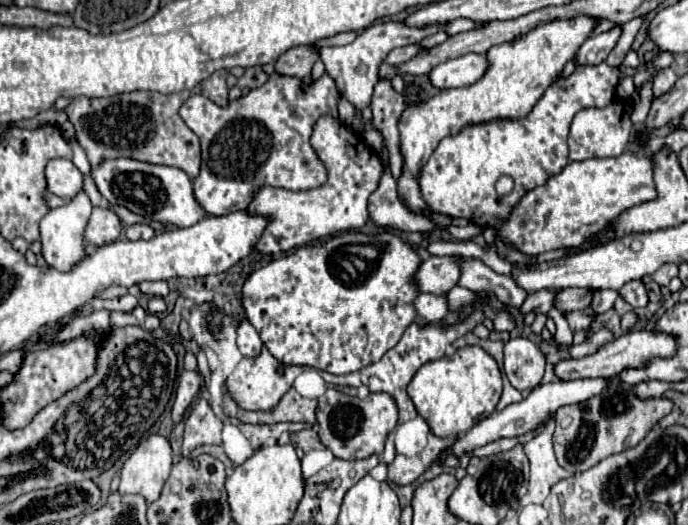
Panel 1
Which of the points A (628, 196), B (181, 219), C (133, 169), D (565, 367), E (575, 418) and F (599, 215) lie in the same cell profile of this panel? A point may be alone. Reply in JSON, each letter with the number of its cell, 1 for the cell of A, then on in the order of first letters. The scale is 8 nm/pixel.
{"A":1,"B":2,"C":2,"D":3,"E":4,"F":1}

